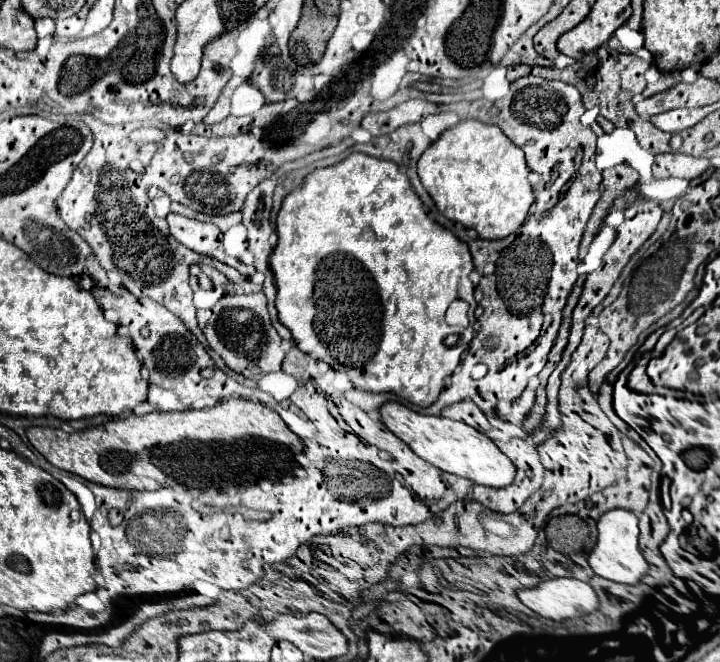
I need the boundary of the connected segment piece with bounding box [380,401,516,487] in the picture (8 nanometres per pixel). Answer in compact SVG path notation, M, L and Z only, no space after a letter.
M396 401L384 403L380 407L380 415L382 415L382 423L398 439L402 439L420 459L446 473L466 477L474 483L488 485L488 487L506 487L514 479L516 471L512 461L508 461L508 457L492 443L492 439L488 439L484 433L480 433L478 429L462 421L422 415Z

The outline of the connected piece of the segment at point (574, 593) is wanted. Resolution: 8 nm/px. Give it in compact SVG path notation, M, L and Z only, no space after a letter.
M570 577L548 579L532 589L520 589L518 599L538 615L554 621L580 617L598 609L594 589Z

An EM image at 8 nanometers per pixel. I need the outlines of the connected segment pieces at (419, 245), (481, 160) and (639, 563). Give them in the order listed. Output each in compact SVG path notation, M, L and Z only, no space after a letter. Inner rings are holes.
M350 153L344 161L340 161L336 165L330 165L330 167L324 167L324 169L316 169L314 173L310 173L302 181L300 187L296 187L292 193L288 193L284 197L282 207L278 211L278 217L276 217L276 225L278 225L276 227L278 245L274 247L272 261L270 261L270 269L274 273L274 283L276 283L276 289L278 289L276 309L278 309L280 323L290 329L296 347L302 353L308 353L314 359L326 361L328 365L332 365L332 369L346 373L350 377L350 381L354 383L354 387L358 387L362 391L370 391L370 393L392 391L396 395L408 399L412 405L418 405L418 407L432 405L438 399L440 391L444 389L444 379L448 375L452 375L452 371L458 367L460 355L462 355L462 351L470 343L470 341L458 341L454 347L448 347L444 343L444 339L448 335L452 335L452 333L462 335L462 331L464 331L462 327L450 327L444 321L444 313L446 313L448 305L452 301L456 301L456 299L462 299L462 301L466 301L470 305L472 311L476 309L474 283L470 281L470 273L474 271L474 263L472 263L472 255L470 255L468 245L464 241L460 241L452 231L448 231L446 227L438 225L436 221L432 221L426 215L426 211L422 207L422 201L414 193L408 177L398 171L396 163L384 161L384 159L378 159L378 157L370 157L370 155L364 155L364 153ZM336 257L342 259L340 261L342 263L342 269L340 269L342 273L338 273L338 261L336 261Z
M464 119L458 125L446 129L418 159L418 177L436 201L438 211L452 221L476 229L482 239L504 239L524 223L526 213L534 201L528 173L530 169L526 167L524 153L496 125L476 119Z
M628 509L606 511L598 519L598 539L596 539L594 549L588 553L588 563L592 571L616 583L628 583L628 585L638 583L640 577L648 571L648 565L638 551L638 531L640 531L638 515L634 511L628 511Z

